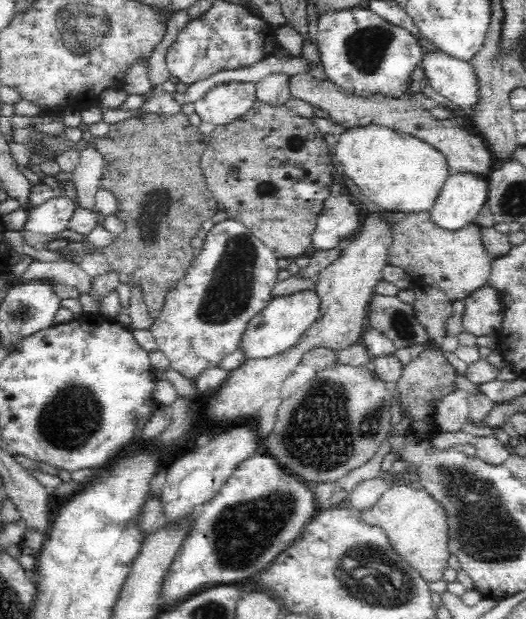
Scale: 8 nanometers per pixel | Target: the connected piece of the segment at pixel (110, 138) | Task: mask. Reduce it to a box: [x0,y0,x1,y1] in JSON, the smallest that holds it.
[95,111,219,320]

